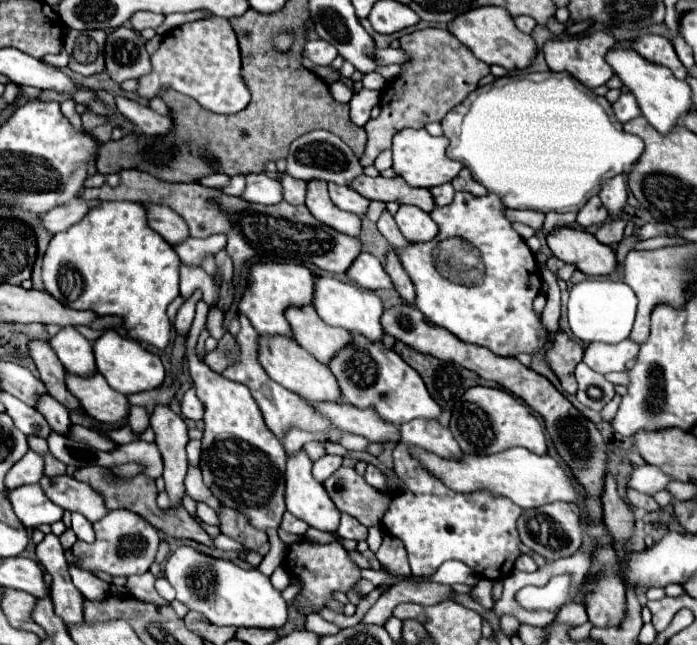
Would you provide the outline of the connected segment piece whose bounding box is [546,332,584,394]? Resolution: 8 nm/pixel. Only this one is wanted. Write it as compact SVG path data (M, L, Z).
M566 332L556 334L554 346L546 352L546 362L550 368L556 372L556 376L562 382L562 388L568 394L576 394L576 378L574 378L574 368L578 362L582 362L584 350L578 342L570 340Z

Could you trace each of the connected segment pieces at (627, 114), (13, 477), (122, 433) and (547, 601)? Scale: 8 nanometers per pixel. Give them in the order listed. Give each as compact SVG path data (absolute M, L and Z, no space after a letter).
M622 92L620 98L612 104L612 108L614 108L614 114L616 114L616 118L620 122L632 120L632 118L636 118L636 116L642 114L640 108L638 108L638 104L636 104L636 100L634 100L634 96L628 94L628 92Z
M28 450L26 456L22 460L18 460L8 470L4 484L6 484L6 488L18 488L18 486L26 486L26 484L36 484L42 478L42 468L44 468L42 456Z
M126 424L124 428L112 428L112 430L108 430L108 436L110 436L110 440L114 440L116 444L126 444L126 442L132 442L132 440L138 438L136 434L132 434L132 430L130 430L128 424Z
M554 576L546 586L526 586L518 592L518 602L528 610L560 610L570 602L584 602L584 592L580 586L578 596L570 596L570 576Z

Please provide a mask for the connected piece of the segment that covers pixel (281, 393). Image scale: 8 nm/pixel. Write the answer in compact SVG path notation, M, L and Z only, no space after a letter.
M240 314L238 316L240 320L240 332L236 334L236 344L238 344L238 350L240 350L240 356L238 356L238 362L236 364L230 364L222 374L234 382L240 382L244 386L250 388L252 392L252 398L258 402L260 410L262 410L262 416L266 420L266 426L282 440L282 436L286 434L286 428L292 428L292 426L298 426L298 428L310 428L312 432L316 430L326 430L326 418L322 418L318 412L314 412L314 408L310 408L310 404L306 400L302 400L298 394L286 390L284 386L280 386L278 382L274 382L266 372L264 368L260 366L258 362L258 332L254 330L254 326L250 324L250 320Z

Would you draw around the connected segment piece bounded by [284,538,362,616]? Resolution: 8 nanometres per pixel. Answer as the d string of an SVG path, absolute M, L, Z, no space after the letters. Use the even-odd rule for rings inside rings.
M302 538L286 550L284 568L294 578L302 580L302 596L306 598L308 606L300 606L298 602L292 602L292 606L304 616L326 608L328 602L332 600L332 592L350 592L350 588L354 588L354 584L358 584L358 580L362 580L360 568L348 558L348 552L342 548L340 542L312 544L306 538Z

